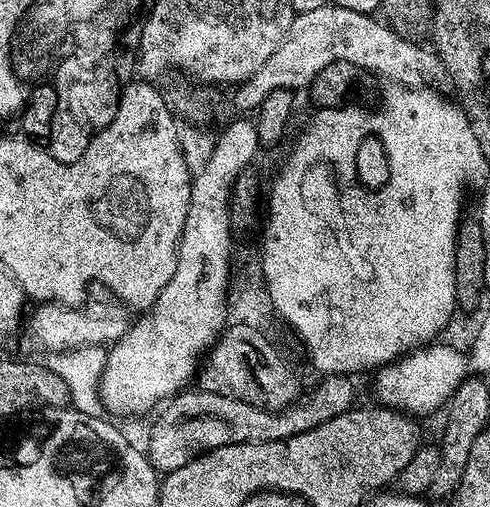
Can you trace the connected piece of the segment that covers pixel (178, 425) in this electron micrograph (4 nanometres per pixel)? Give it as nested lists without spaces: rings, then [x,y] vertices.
[[[326,375],[318,382],[314,392],[306,391],[291,406],[279,412],[263,410],[259,406],[247,406],[247,402],[223,398],[223,394],[214,392],[180,391],[160,409],[161,417],[154,422],[153,429],[149,432],[149,462],[158,473],[164,474],[181,468],[193,459],[195,453],[200,454],[210,448],[275,442],[291,438],[295,434],[303,434],[354,407],[353,384],[349,380],[352,379],[348,375]]]

